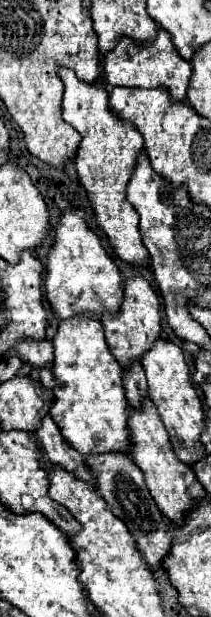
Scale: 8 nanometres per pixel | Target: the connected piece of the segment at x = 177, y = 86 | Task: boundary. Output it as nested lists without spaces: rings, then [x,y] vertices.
[[[158,31],[158,37],[150,45],[138,45],[132,39],[120,39],[116,49],[104,57],[104,77],[108,85],[120,85],[120,87],[144,87],[144,89],[154,89],[154,87],[164,87],[170,93],[172,101],[184,101],[186,99],[186,89],[188,81],[192,75],[190,63],[186,63],[178,51],[174,49],[170,35],[166,31]]]

